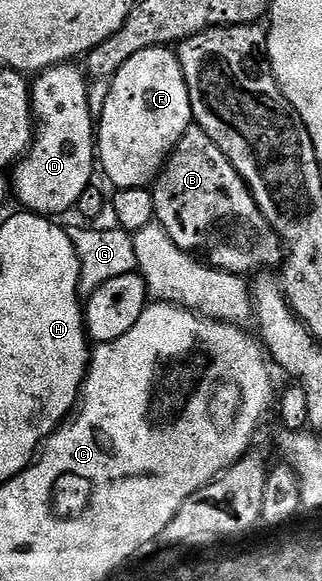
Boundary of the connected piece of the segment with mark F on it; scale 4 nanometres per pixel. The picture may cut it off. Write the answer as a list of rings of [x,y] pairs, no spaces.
[[[170,47],[141,50],[141,54],[133,54],[133,58],[129,58],[129,62],[125,62],[125,66],[121,66],[121,70],[117,70],[117,74],[110,77],[110,84],[111,89],[108,90],[107,97],[103,100],[103,113],[98,113],[97,116],[97,160],[101,165],[102,175],[104,172],[115,183],[114,187],[116,189],[145,188],[154,185],[155,178],[162,172],[163,165],[167,163],[171,151],[175,149],[179,139],[187,133],[189,126],[193,123],[191,103],[189,102],[189,86],[185,82],[185,74],[181,70],[178,55]]]

